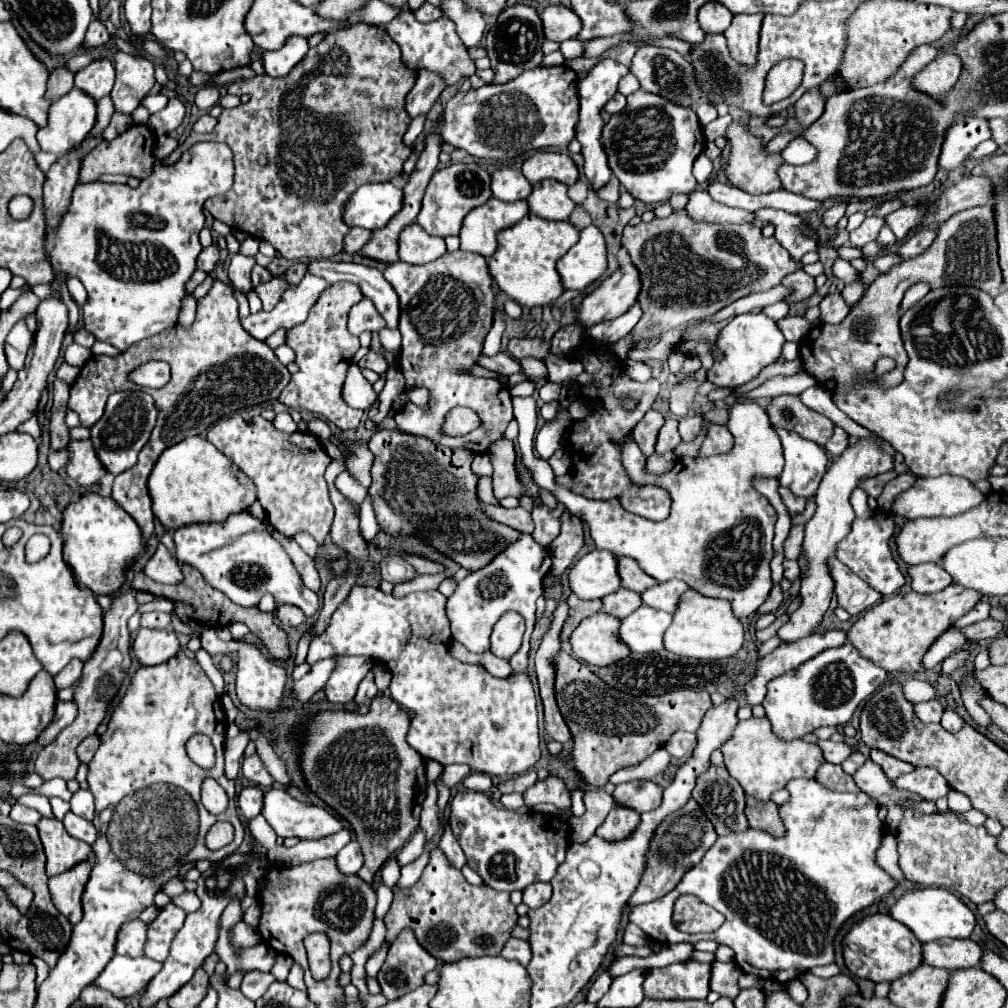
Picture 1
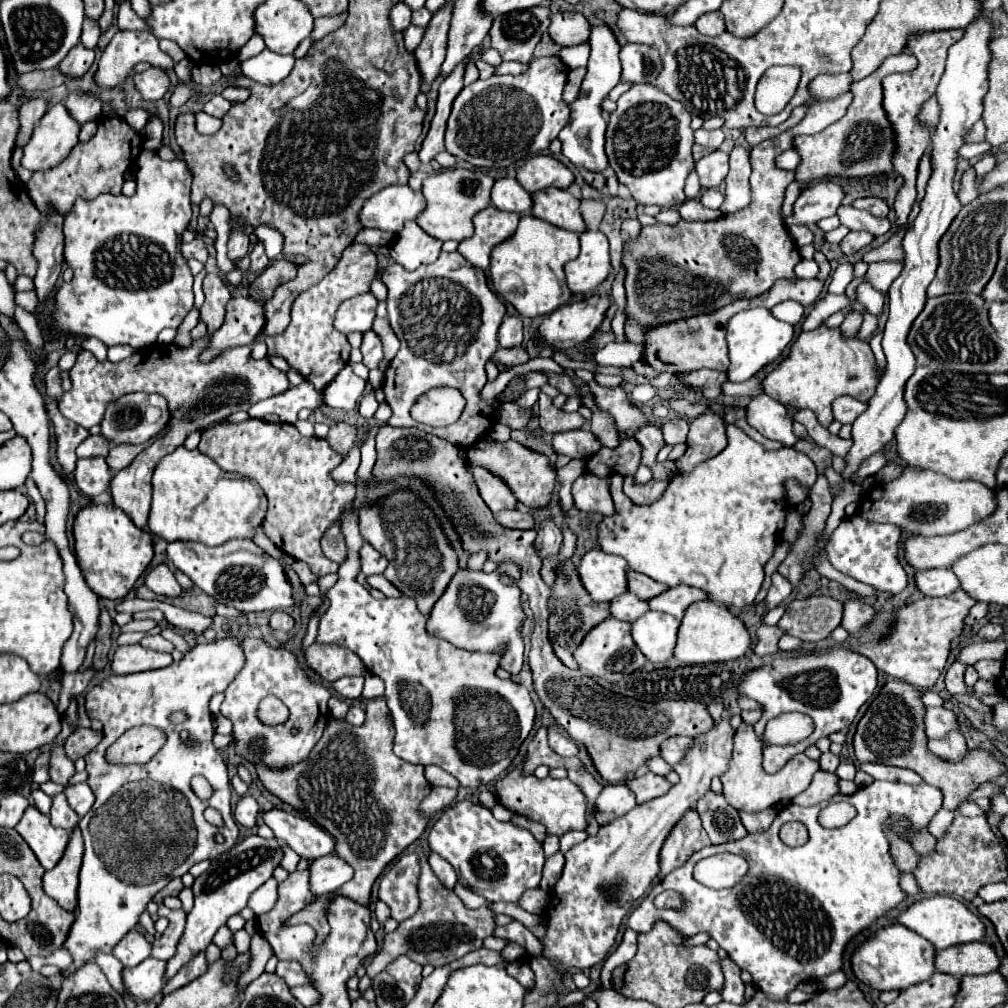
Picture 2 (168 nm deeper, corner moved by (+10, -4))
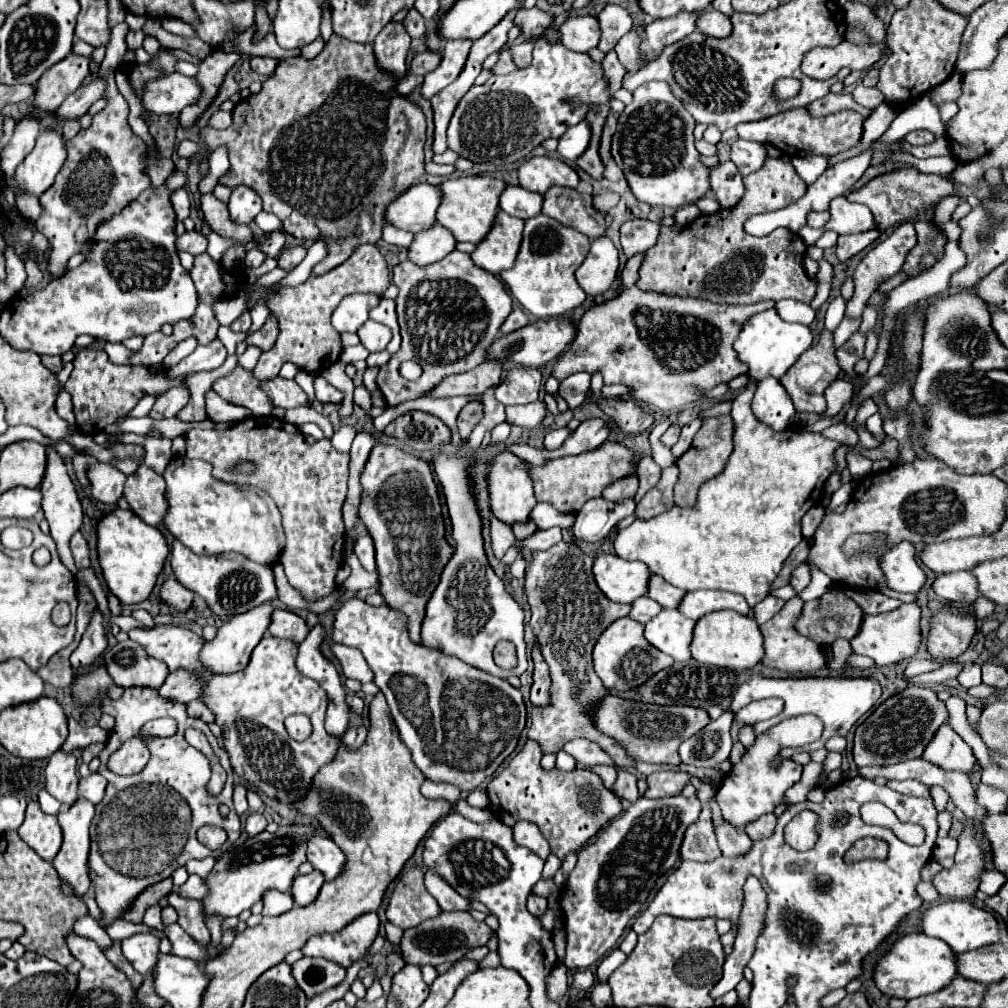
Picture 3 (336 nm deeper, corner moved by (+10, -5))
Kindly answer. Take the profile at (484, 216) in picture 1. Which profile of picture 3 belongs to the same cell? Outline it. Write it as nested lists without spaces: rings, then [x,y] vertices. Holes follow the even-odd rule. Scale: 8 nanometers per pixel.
[[[499,210],[489,234],[471,252],[471,260],[491,274],[511,268],[521,244],[521,232],[523,220],[517,220]]]

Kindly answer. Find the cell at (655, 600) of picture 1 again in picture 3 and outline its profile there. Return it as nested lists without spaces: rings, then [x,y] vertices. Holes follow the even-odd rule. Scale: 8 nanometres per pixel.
[[[723,590],[687,592],[681,598],[681,604],[677,606],[677,610],[691,620],[697,620],[715,610],[727,610],[727,608],[735,610],[739,614],[749,612],[749,606],[747,606],[745,598],[741,598],[741,594],[731,594],[731,592],[723,592]]]

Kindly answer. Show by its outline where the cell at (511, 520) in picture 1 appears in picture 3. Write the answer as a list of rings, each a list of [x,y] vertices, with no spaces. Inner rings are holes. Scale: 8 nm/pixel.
[[[527,520],[527,522],[515,522],[515,524],[511,526],[511,530],[513,530],[515,538],[523,540],[523,538],[527,538],[527,536],[535,534],[535,532],[537,532],[537,526],[535,526],[531,520]]]

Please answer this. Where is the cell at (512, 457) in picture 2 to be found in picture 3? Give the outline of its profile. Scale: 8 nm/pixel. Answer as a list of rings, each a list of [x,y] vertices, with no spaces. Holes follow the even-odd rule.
[[[607,440],[593,452],[547,460],[541,466],[529,464],[529,476],[533,480],[535,498],[539,502],[547,502],[565,514],[577,514],[587,500],[601,496],[605,486],[609,486],[617,478],[623,478],[625,474],[635,472],[635,464],[631,460],[633,460],[631,450],[627,450],[623,444]]]

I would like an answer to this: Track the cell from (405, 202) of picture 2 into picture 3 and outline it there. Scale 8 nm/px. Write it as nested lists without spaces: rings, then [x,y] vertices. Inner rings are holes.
[[[413,184],[385,208],[385,222],[399,230],[421,232],[435,224],[435,212],[441,204],[441,192],[431,184]]]

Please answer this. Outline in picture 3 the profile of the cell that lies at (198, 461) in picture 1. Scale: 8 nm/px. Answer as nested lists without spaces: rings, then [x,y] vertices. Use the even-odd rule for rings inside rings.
[[[173,458],[163,472],[167,482],[165,500],[167,512],[163,526],[195,554],[237,552],[253,562],[275,564],[281,552],[277,534],[282,529],[281,514],[272,500],[253,486],[227,484],[211,476],[211,466],[205,460]]]

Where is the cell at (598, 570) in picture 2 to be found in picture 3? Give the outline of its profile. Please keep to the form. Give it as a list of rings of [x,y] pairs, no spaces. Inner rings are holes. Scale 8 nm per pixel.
[[[599,554],[595,556],[593,576],[599,590],[611,602],[631,604],[647,592],[651,572],[643,562],[629,562],[613,554]]]

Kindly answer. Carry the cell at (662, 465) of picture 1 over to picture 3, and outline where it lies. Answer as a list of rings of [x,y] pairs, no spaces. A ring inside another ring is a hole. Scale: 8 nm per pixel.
[[[675,464],[663,468],[663,476],[653,490],[649,490],[635,508],[635,516],[637,518],[653,518],[669,508],[675,506],[673,502],[673,486],[677,482],[679,476],[679,468]]]

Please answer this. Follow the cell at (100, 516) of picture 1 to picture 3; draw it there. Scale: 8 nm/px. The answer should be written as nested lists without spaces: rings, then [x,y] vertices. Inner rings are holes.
[[[115,508],[97,522],[97,558],[103,570],[105,586],[125,606],[143,602],[151,594],[167,554],[169,548],[163,534],[141,522],[131,510]]]

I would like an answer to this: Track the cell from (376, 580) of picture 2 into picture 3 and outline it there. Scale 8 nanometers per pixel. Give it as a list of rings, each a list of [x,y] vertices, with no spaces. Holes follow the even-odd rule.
[[[354,551],[349,556],[347,564],[351,566],[351,576],[343,582],[343,588],[347,592],[357,592],[363,588],[379,588],[379,572],[367,572],[361,566],[361,562]]]

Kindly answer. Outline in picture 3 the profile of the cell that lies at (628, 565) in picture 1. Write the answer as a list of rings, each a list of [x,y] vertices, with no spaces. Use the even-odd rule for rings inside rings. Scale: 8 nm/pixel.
[[[653,574],[653,576],[649,578],[647,596],[649,596],[651,600],[655,600],[657,604],[661,604],[663,608],[677,608],[677,604],[679,604],[679,600],[683,598],[683,594],[685,594],[685,590],[671,586],[669,582],[665,582],[665,580],[663,580],[661,576],[657,576],[657,574]]]

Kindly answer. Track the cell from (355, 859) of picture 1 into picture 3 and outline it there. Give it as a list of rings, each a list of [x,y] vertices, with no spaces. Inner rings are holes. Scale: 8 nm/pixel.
[[[313,870],[311,874],[305,874],[305,876],[297,876],[293,880],[293,900],[297,906],[307,906],[309,902],[313,902],[323,886],[325,878],[319,870]]]

